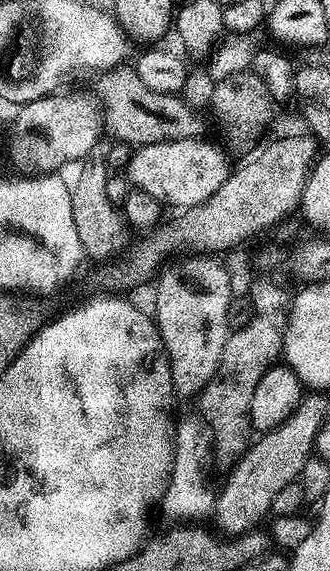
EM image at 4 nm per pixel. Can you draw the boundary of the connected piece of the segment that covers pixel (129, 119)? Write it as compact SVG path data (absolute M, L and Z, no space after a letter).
M125 64L114 66L98 77L101 79L97 82L95 98L101 109L104 129L107 131L108 137L110 134L110 139L127 142L130 146L136 148L147 144L155 144L156 142L200 138L206 133L204 131L204 120L184 102L184 97L168 94L167 92L154 92L152 88L147 88L147 84L143 84L143 80L139 80L136 69L129 67L128 70L127 67L128 65Z

